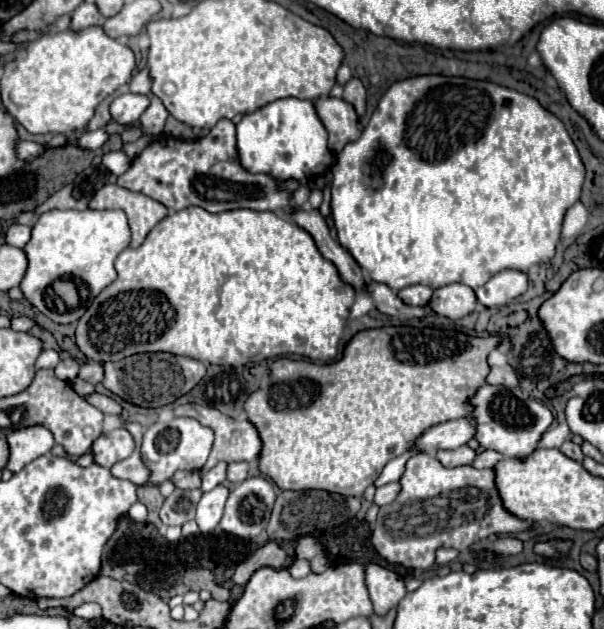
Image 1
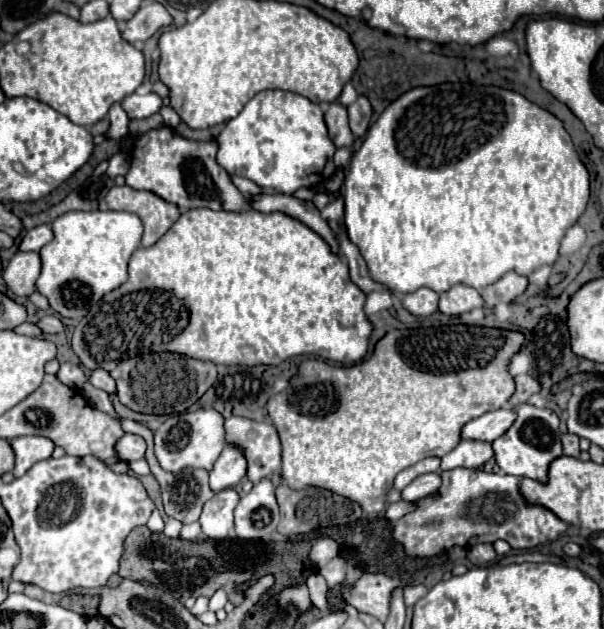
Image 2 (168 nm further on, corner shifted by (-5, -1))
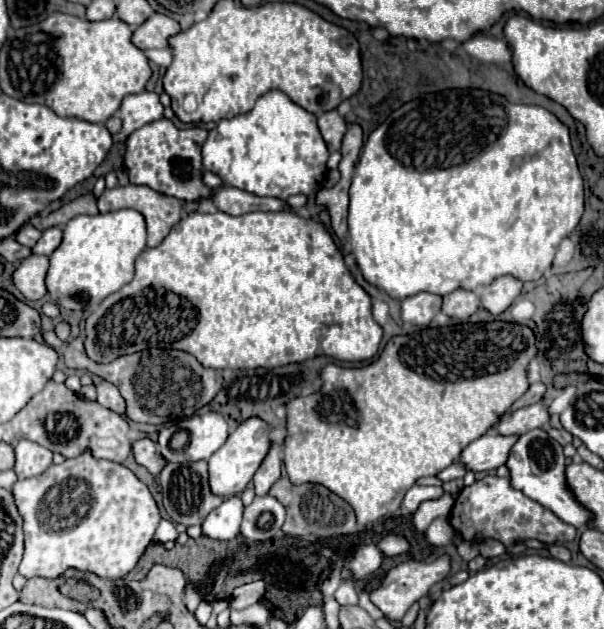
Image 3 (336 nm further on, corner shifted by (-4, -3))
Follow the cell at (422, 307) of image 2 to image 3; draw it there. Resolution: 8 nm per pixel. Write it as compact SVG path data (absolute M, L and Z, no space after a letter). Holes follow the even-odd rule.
M418 293L412 297L406 297L402 301L402 321L410 325L420 325L426 327L432 317L440 311L442 307L442 297L434 293Z

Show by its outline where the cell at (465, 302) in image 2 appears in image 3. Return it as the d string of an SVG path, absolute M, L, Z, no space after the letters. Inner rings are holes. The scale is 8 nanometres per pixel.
M458 289L458 291L448 293L448 295L444 297L442 313L450 315L450 317L466 319L466 317L470 317L478 307L480 307L480 299L476 297L476 293L472 293L472 291L464 291L464 289Z

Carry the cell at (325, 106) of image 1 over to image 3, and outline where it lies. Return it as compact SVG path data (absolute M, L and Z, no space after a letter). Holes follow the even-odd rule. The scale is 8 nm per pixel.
M330 111L318 117L320 133L328 145L328 151L338 151L342 137L346 133L346 121L338 115L338 111Z

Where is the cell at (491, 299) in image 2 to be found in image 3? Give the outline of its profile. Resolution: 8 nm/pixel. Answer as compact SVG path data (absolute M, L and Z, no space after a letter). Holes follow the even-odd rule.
M500 277L496 281L492 281L490 285L478 289L478 297L484 309L488 309L494 317L498 317L500 313L504 313L516 297L520 297L522 291L522 283L514 277Z

